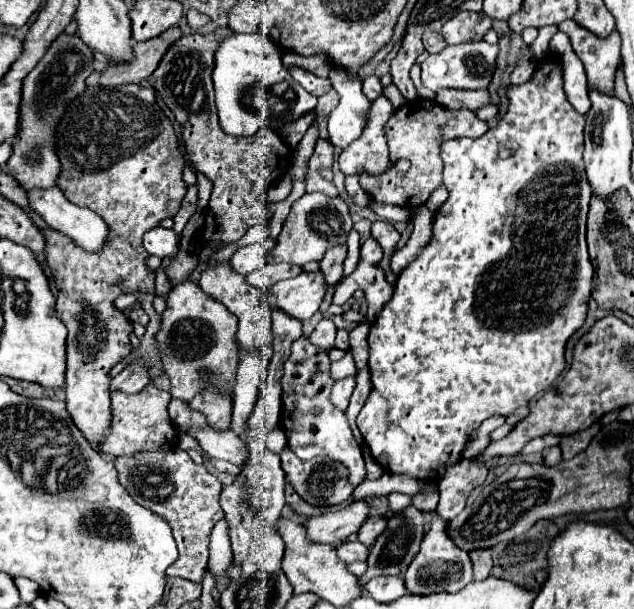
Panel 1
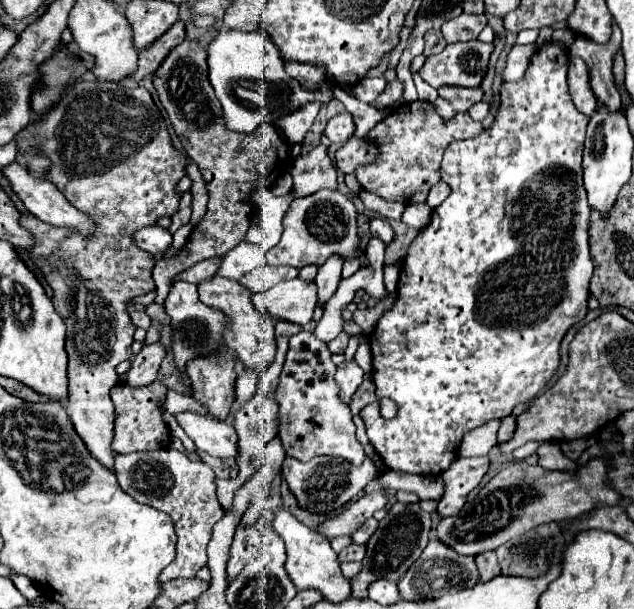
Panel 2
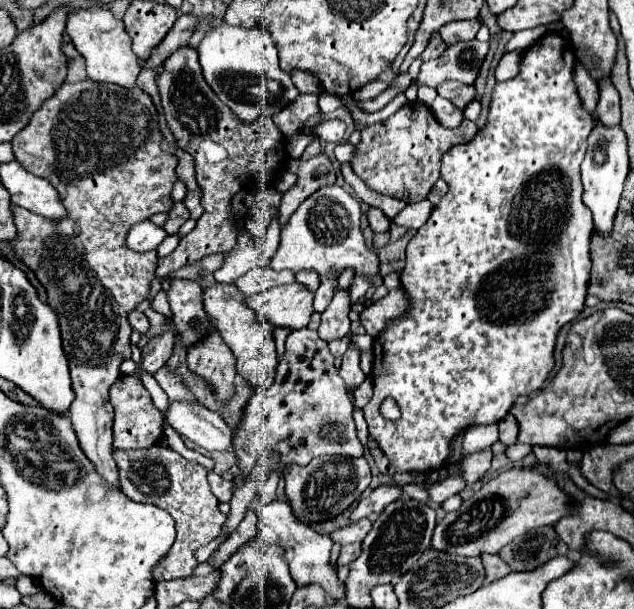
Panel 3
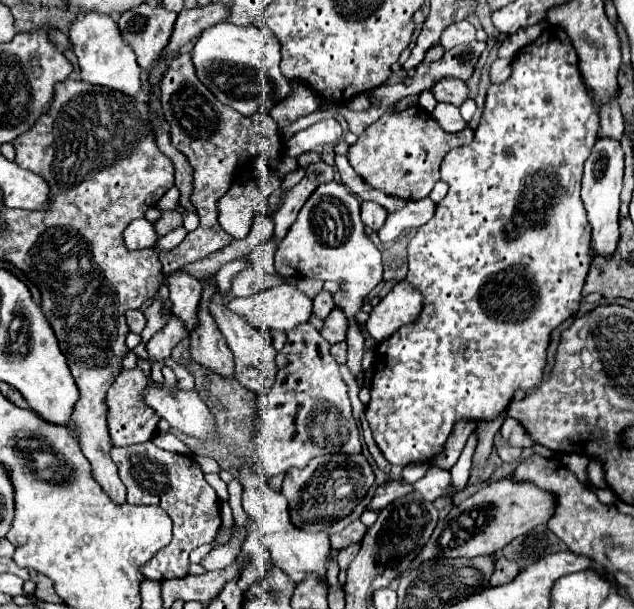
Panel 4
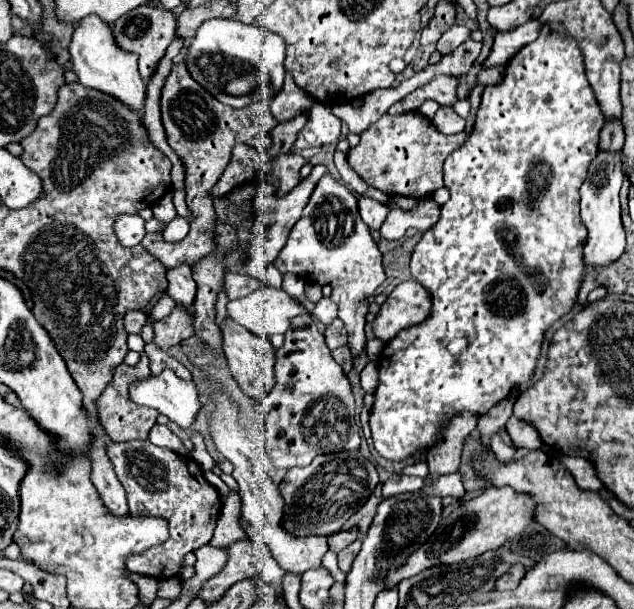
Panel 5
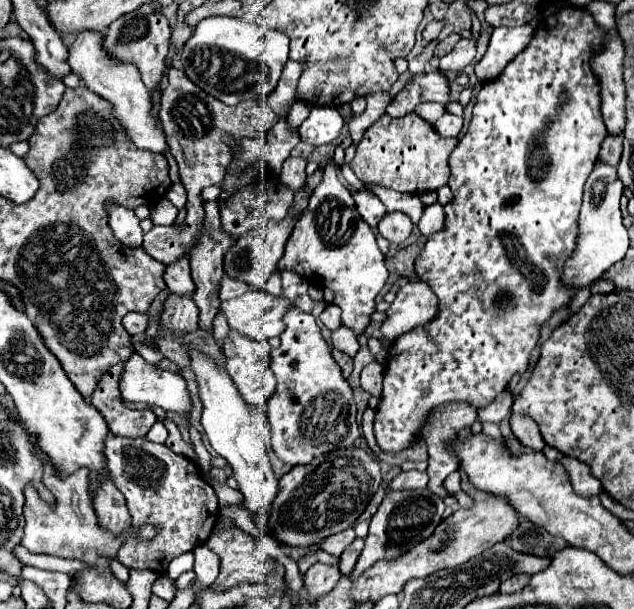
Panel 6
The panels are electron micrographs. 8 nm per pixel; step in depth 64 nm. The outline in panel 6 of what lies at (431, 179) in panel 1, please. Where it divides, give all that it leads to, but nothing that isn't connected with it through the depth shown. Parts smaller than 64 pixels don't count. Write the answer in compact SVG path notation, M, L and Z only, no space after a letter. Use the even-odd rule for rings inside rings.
M384 114L364 132L362 142L356 146L356 156L350 162L350 168L362 182L376 182L398 192L420 194L436 190L448 182L448 156L456 144L458 138L438 136L436 130L416 114L406 114L402 118L390 118Z

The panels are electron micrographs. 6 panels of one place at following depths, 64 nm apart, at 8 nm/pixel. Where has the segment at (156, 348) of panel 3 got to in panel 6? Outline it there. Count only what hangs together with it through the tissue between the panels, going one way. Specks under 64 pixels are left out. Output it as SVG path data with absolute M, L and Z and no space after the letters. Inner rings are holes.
M170 294L166 298L162 312L162 326L176 332L174 338L198 328L198 308L192 300L192 294L186 296Z

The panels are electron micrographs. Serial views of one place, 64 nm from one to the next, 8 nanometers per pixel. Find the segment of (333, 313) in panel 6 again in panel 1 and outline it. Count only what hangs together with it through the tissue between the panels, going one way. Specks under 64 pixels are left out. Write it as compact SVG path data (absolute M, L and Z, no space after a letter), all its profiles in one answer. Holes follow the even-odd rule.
M338 246L338 248L332 248L330 252L326 252L324 260L320 262L320 270L324 274L326 288L332 288L340 282L344 258L346 258L346 246Z

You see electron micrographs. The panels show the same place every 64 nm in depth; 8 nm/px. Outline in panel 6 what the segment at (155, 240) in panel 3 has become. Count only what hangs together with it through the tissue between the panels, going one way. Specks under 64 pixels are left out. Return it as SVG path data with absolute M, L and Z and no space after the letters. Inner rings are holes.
M108 202L106 204L106 214L108 214L108 224L114 232L114 236L130 248L138 248L142 246L142 228L140 228L140 220L136 218L136 214L120 204Z

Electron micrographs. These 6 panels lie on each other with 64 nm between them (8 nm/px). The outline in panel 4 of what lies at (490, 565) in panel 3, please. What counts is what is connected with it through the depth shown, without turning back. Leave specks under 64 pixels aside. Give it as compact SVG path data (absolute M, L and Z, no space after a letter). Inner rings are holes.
M498 558L498 568L490 580L492 586L500 586L500 584L508 584L512 582L520 572L520 566L516 562L510 562L506 558Z

